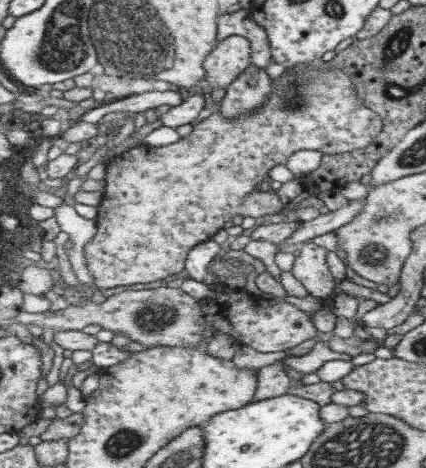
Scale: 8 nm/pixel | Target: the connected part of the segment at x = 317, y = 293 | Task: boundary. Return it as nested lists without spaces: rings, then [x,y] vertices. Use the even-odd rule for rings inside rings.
[[[305,242],[301,244],[300,251],[290,271],[292,276],[300,281],[308,294],[314,298],[324,299],[333,294],[336,281],[330,275],[324,261],[326,250],[311,242]]]

